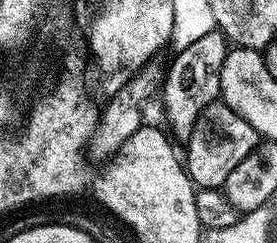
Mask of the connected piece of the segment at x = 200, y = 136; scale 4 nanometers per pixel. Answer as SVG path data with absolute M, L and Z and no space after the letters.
M218 99L209 103L197 115L192 133L185 141L185 168L191 176L192 185L199 189L222 190L225 179L229 179L233 167L237 167L237 163L241 163L241 159L245 159L245 155L249 155L249 151L253 151L260 140L253 127L223 100Z

